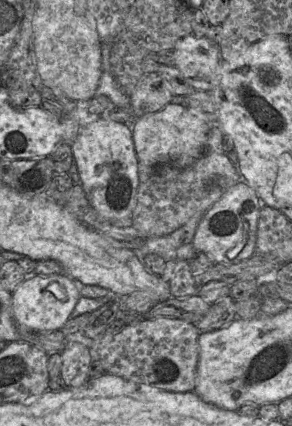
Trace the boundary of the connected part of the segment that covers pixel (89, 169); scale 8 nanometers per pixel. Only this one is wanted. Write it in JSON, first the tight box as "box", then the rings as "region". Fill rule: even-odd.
{"box":[71,117,139,220],"region":[[[101,117],[81,127],[71,147],[80,184],[95,210],[109,220],[130,220],[139,185],[139,160],[130,125]]]}

